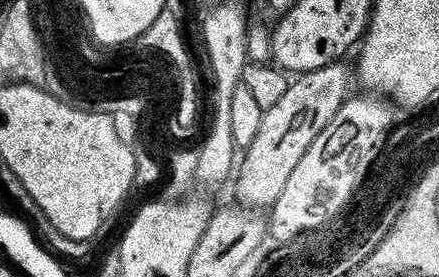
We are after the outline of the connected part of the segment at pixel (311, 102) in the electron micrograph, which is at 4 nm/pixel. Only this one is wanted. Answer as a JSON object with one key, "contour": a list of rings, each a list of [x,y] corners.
{"contour":[[[338,61],[314,71],[300,72],[290,82],[287,93],[283,93],[283,97],[279,97],[275,105],[262,110],[259,133],[255,133],[255,141],[251,141],[251,145],[244,148],[242,155],[245,156],[242,159],[240,156],[239,166],[235,171],[237,184],[233,191],[237,194],[238,204],[252,209],[272,207],[282,192],[287,177],[294,172],[295,165],[307,152],[307,147],[315,137],[319,137],[319,133],[323,132],[331,117],[335,117],[335,113],[350,94],[351,71],[345,65]]]}

